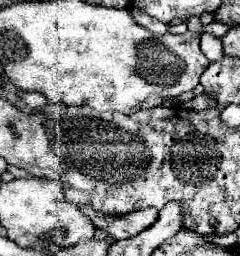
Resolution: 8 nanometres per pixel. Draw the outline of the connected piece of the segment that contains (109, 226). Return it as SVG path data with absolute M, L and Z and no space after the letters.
M81 208L81 210L93 220L97 228L105 230L115 240L137 236L139 232L149 228L157 220L157 214L159 214L157 208L145 208L145 210L131 212L127 216L119 216L119 220L107 220L105 216L97 216L95 212L91 212L91 208Z

